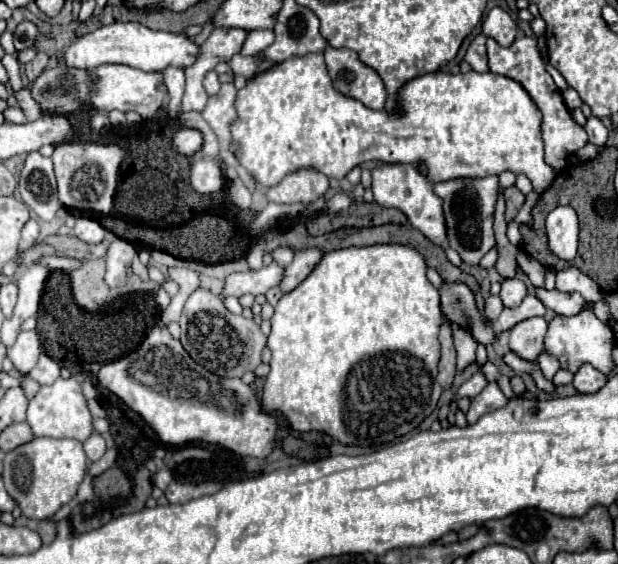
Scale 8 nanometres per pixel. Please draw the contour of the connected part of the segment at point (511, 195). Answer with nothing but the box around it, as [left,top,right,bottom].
[502,186,524,222]

